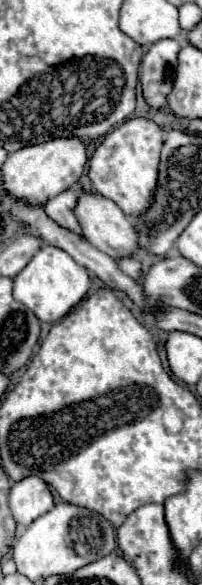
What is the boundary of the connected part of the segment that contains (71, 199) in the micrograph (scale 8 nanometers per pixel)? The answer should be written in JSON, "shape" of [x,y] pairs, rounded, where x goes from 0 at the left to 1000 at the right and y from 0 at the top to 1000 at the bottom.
{"shape":[[[356,321],[297,328],[277,338],[248,338],[228,349],[218,349],[218,359],[228,366],[277,376],[297,386],[317,390],[347,390],[366,397],[396,400],[396,386],[386,386],[386,376],[366,369],[366,352],[376,352],[376,328]]]}

